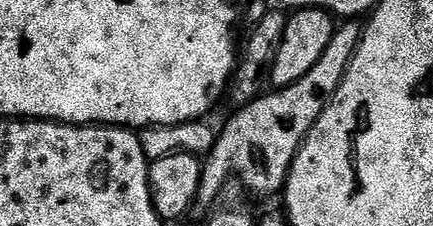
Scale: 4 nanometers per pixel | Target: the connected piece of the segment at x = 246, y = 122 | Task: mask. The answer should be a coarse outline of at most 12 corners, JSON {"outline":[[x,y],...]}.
{"outline":[[342,23],[307,77],[258,95],[220,128],[200,206],[232,179],[284,188],[361,40]]}

